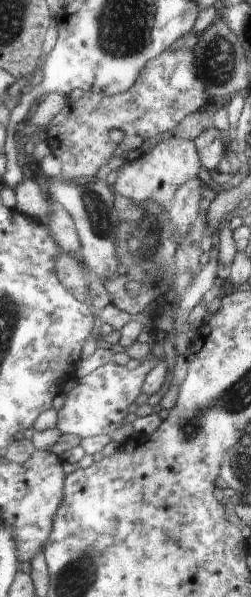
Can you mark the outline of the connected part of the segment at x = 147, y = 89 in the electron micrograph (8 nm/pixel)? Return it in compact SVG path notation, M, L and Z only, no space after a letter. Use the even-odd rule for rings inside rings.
M178 47L178 49L167 49L167 52L156 56L146 68L143 69L140 79L136 85L117 97L108 95L98 95L94 92L85 95L76 102L72 109L64 109L48 125L47 140L50 142L53 154L63 161L61 178L67 182L83 183L96 180L96 175L108 161L120 153L120 148L126 152L140 149L140 145L150 137L158 135L166 130L175 130L182 121L191 116L194 111L202 110L202 105L206 103L207 83L200 81L198 69L196 69L196 53L194 48ZM120 129L123 132L123 140L116 143L112 139L112 131Z

